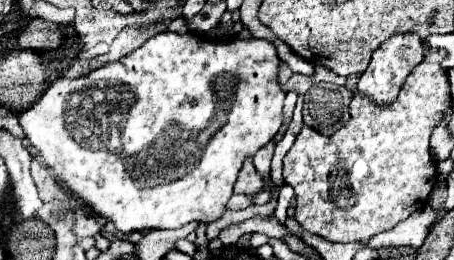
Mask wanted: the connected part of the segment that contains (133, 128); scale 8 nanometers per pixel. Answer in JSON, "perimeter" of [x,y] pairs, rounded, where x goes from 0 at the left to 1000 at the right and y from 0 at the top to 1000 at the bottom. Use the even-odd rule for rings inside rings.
{"perimeter":[[[348,123],[335,146],[326,146],[308,185],[300,185],[291,208],[256,231],[233,238],[229,254],[203,269],[194,292],[150,308],[128,300],[101,354],[88,369],[66,415],[35,431],[35,454],[57,515],[57,531],[70,546],[79,577],[79,608],[101,631],[119,677],[132,723],[150,731],[159,754],[181,769],[207,823],[229,831],[242,846],[264,892],[304,892],[304,885],[366,885],[366,877],[401,877],[414,854],[449,854],[463,862],[480,846],[498,815],[498,777],[511,754],[511,715],[520,700],[520,677],[533,646],[533,623],[542,600],[559,600],[568,569],[577,569],[586,546],[595,546],[621,477],[621,400],[626,400],[626,346],[612,323],[612,215],[608,185],[590,154],[529,154],[511,146],[502,162],[471,162],[458,146],[445,146],[436,131],[388,131],[388,123]]]}

